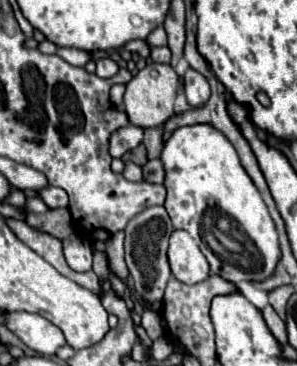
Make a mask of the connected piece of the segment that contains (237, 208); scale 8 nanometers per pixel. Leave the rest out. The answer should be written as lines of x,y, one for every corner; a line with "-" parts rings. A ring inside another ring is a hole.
212,124
180,126
168,140
164,140
160,160
166,172
164,186
168,190
164,208
172,220
172,226
186,230
198,242
210,264
210,272
228,282
266,280
266,276
274,272
280,256
278,234
258,188
242,168
230,140
-
224,216
230,218
230,232
216,226
218,218
-
234,224
238,224
248,242
254,246
246,248
238,242

